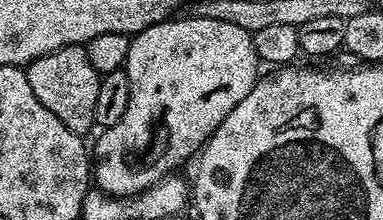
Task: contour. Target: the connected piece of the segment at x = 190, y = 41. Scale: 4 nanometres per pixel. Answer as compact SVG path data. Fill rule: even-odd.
M183 17L169 18L163 23L158 23L141 33L137 33L131 39L129 57L125 68L129 77L129 109L125 109L125 113L121 116L121 121L117 121L117 125L102 128L98 132L99 140L96 141L95 147L93 143L93 179L98 190L105 192L107 195L116 197L140 195L145 189L155 186L162 179L166 179L168 175L178 172L180 170L178 167L190 155L191 158L198 156L199 152L203 150L204 143L211 138L211 134L221 125L221 121L225 121L225 117L229 117L229 113L233 113L233 109L237 109L237 104L248 95L249 89L253 89L256 79L260 78L261 64L257 53L253 49L252 32L240 29L237 25L229 25L226 21L192 19L190 17L179 18Z

